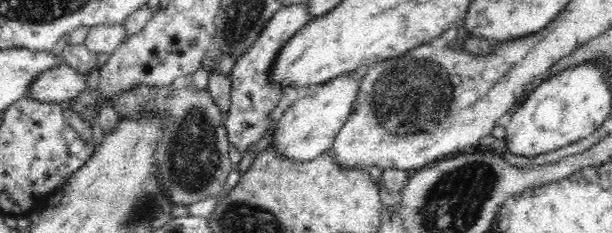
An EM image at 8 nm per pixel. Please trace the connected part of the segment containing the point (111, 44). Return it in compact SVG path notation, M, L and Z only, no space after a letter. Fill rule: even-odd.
M124 23L90 28L85 47L94 54L112 54L124 41L128 40Z

